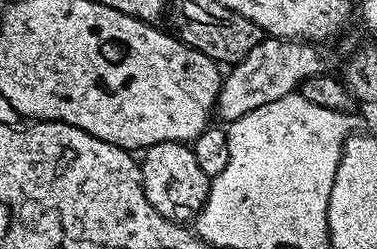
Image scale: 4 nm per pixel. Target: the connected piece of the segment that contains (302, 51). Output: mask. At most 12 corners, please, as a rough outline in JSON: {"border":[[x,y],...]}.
{"border":[[264,36],[226,70],[215,113],[230,123],[327,73],[319,43]]}

